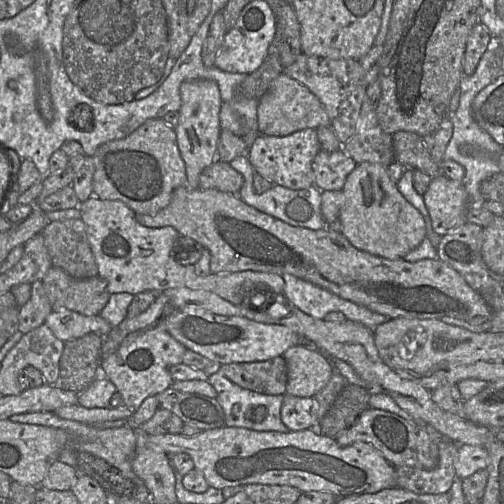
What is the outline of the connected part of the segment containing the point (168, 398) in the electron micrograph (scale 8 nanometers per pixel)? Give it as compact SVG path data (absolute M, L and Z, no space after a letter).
M172 386L156 396L159 407L172 411L184 424L195 426L202 431L225 425L225 414L216 398L199 393L181 392Z

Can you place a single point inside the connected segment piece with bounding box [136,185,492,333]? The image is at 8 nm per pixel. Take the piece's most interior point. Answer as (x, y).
(239, 237)

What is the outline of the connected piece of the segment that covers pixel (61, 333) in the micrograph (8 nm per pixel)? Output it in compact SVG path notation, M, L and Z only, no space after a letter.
M67 308L52 310L45 323L54 335L64 342L80 338L87 333L106 336L113 328L100 314L87 316Z

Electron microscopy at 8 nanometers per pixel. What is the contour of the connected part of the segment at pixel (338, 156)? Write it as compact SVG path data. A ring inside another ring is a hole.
M343 148L334 152L321 149L312 163L314 186L320 191L342 190L356 165Z

